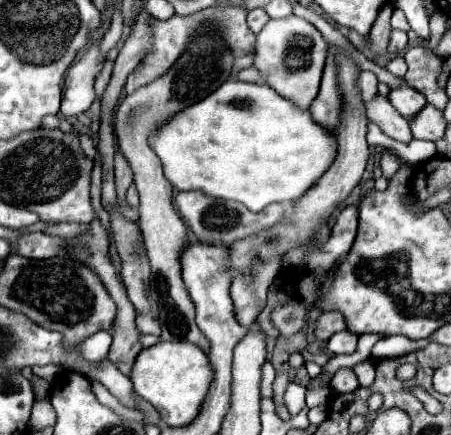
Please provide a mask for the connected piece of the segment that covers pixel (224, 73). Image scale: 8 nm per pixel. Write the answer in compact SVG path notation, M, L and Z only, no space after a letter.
M204 26L200 32L196 32L186 48L186 52L172 64L172 68L162 74L160 78L152 80L148 86L142 86L140 90L134 90L132 94L126 94L126 98L120 102L116 110L116 124L114 132L118 138L118 148L128 160L128 164L134 170L134 184L140 192L140 220L138 226L144 236L144 246L152 264L152 296L156 296L156 302L160 306L160 320L162 326L170 332L170 336L184 338L196 346L200 346L206 354L210 350L208 338L200 332L200 328L194 322L196 308L194 302L184 286L182 280L182 252L188 246L188 228L182 222L180 214L174 208L172 198L172 186L162 174L162 164L158 156L148 146L148 134L152 128L160 126L164 120L168 120L172 114L180 112L182 108L204 100L208 94L212 94L218 86L228 82L232 76L232 52L226 46L224 38L214 26Z

